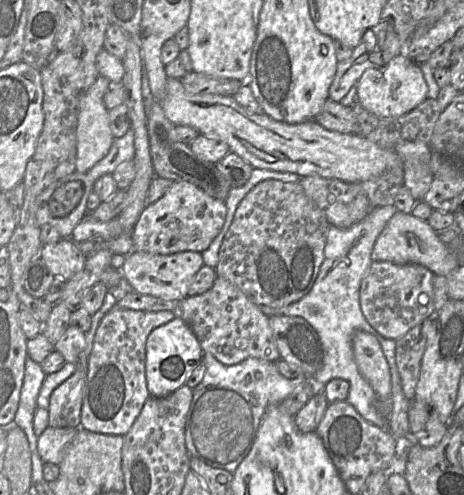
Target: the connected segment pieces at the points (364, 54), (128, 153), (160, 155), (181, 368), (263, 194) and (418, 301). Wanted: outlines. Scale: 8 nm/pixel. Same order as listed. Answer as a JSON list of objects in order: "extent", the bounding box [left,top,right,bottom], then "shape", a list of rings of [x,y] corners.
[{"extent":[329,20,408,102],"shape":[[[391,20],[382,21],[368,29],[351,57],[338,61],[336,74],[329,88],[329,98],[340,102],[365,70],[380,68],[397,55],[407,55],[408,43],[399,41]]]},{"extent":[87,128,134,183],"shape":[[[130,128],[121,138],[114,138],[107,155],[97,162],[88,172],[87,177],[95,183],[103,175],[112,175],[116,167],[134,158],[134,132]]]},{"extent":[147,102,230,202],"shape":[[[154,102],[147,113],[149,148],[155,176],[171,181],[189,182],[203,190],[209,196],[225,202],[230,183],[216,169],[215,164],[200,160],[189,145],[175,140],[175,125],[167,119],[159,102]]]},{"extent":[145,318,203,397],"shape":[[[181,318],[154,329],[146,342],[145,374],[150,397],[165,397],[186,384],[190,373],[202,362],[203,351],[199,340]]]},{"extent":[216,180,329,308],"shape":[[[265,180],[239,204],[219,250],[216,272],[239,288],[258,306],[280,308],[304,297],[313,287],[324,260],[329,222],[324,212],[308,198],[299,182]]]},{"extent":[360,261,434,340],"shape":[[[387,261],[372,262],[360,288],[360,306],[368,323],[384,338],[397,340],[408,331],[433,317],[434,273],[425,266]]]}]

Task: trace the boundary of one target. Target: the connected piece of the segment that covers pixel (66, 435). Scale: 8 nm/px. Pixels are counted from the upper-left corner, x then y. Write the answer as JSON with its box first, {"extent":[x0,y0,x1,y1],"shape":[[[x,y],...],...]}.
{"extent":[37,426,78,465],"shape":[[[48,426],[38,437],[37,449],[44,463],[59,465],[64,451],[76,436],[78,428]]]}

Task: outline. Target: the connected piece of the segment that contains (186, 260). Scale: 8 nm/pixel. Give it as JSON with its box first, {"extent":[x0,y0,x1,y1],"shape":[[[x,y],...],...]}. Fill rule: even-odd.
{"extent":[121,251,203,301],"shape":[[[132,251],[125,258],[121,275],[137,293],[180,301],[188,297],[191,281],[203,265],[203,256],[197,251],[184,251],[170,255]]]}

